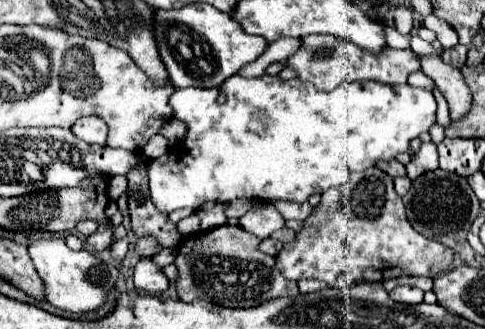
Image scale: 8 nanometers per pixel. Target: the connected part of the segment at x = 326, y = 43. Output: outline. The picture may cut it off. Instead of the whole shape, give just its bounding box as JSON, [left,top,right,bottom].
[285,34,419,92]

